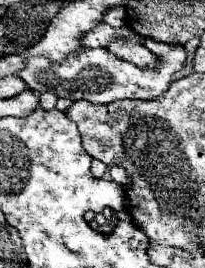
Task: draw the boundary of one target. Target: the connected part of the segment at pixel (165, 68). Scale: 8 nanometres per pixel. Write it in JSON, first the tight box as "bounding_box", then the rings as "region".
{"bounding_box":[20,38,186,104],"region":[[[146,38],[144,46],[158,57],[159,67],[156,70],[142,70],[136,68],[130,62],[124,62],[116,58],[106,48],[88,48],[82,54],[68,58],[62,64],[54,64],[44,56],[30,58],[26,68],[22,70],[20,78],[32,88],[34,92],[54,92],[58,98],[68,98],[72,102],[76,100],[88,100],[94,104],[110,104],[114,100],[122,98],[138,98],[138,100],[150,100],[158,98],[172,82],[172,75],[182,68],[186,60],[186,50],[180,44],[166,44],[153,38]]]}

